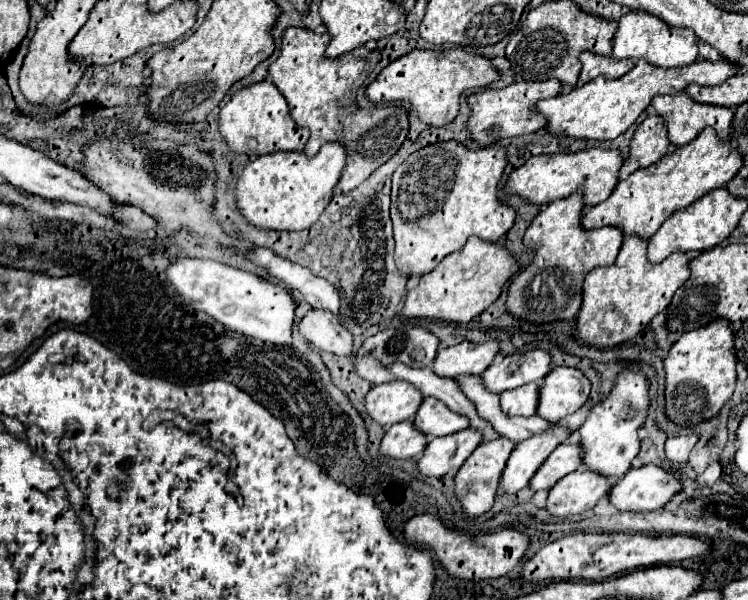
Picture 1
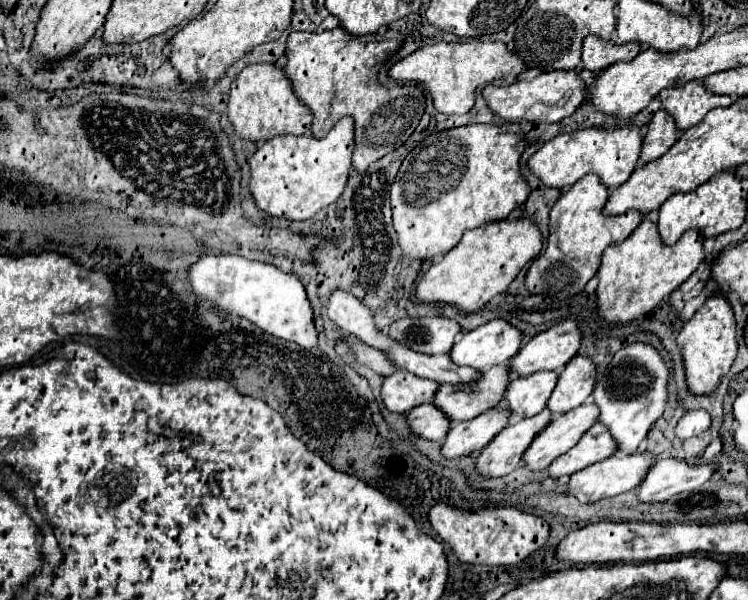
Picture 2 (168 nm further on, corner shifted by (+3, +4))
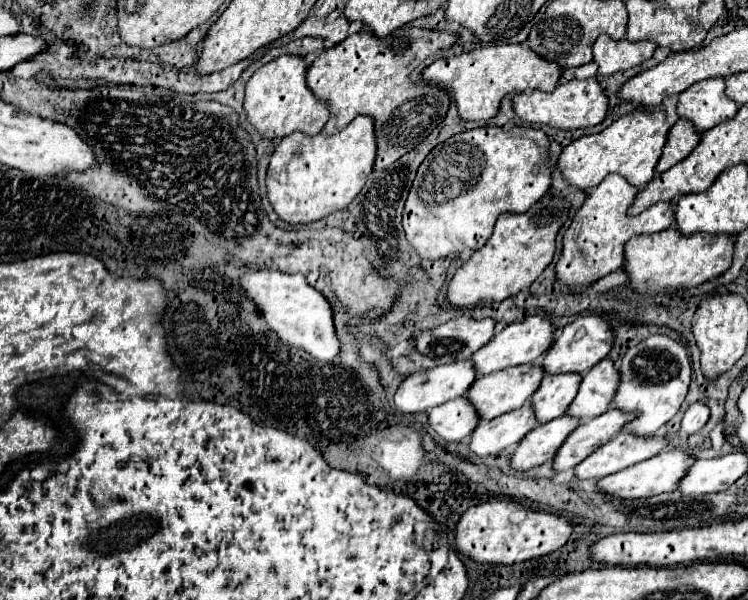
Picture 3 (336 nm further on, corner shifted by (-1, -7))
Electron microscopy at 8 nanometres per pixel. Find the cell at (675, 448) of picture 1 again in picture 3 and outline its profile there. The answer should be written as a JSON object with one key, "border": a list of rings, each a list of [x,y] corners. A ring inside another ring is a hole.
{"border":[[[693,403],[687,411],[685,411],[685,417],[683,417],[683,423],[681,423],[681,431],[691,435],[691,433],[697,433],[709,419],[709,407],[705,403]]]}

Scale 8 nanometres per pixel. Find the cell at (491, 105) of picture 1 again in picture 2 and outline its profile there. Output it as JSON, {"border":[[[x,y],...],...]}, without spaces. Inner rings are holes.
{"border":[[[553,70],[535,76],[533,80],[521,80],[511,86],[485,86],[481,90],[489,110],[503,120],[531,120],[535,124],[551,124],[559,122],[565,116],[571,116],[575,108],[585,98],[585,82],[577,76],[577,72]]]}

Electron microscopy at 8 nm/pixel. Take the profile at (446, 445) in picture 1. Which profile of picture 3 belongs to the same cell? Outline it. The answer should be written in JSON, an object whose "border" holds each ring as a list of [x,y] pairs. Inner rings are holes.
{"border":[[[525,401],[523,407],[495,417],[493,421],[481,421],[471,437],[471,451],[479,457],[493,453],[513,453],[521,439],[537,427],[537,419],[533,415],[533,407]]]}

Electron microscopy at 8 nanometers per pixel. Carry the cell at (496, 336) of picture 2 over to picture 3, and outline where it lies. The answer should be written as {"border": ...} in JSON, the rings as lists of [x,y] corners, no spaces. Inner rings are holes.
{"border":[[[543,313],[525,317],[525,319],[519,321],[519,323],[507,325],[501,333],[495,333],[495,337],[491,339],[489,345],[485,345],[485,347],[481,347],[481,351],[475,351],[475,353],[473,353],[471,359],[473,359],[473,363],[475,363],[477,375],[487,375],[487,373],[501,371],[501,369],[505,369],[505,367],[541,361],[541,357],[545,355],[545,351],[553,345],[555,331],[557,331],[557,327],[555,327],[553,321],[549,319],[549,315],[543,315]]]}

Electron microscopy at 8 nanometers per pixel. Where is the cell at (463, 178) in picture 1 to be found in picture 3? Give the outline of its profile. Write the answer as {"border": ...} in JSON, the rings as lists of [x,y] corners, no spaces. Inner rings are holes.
{"border":[[[479,127],[479,129],[471,129],[471,131],[463,131],[459,135],[453,135],[451,139],[447,139],[445,143],[439,143],[421,163],[417,177],[413,181],[413,187],[409,191],[409,199],[405,203],[405,213],[403,213],[403,229],[407,235],[407,241],[413,245],[413,249],[423,257],[423,259],[441,259],[441,257],[449,257],[451,253],[463,253],[465,249],[477,251],[493,233],[495,221],[501,213],[525,213],[529,211],[551,187],[551,171],[547,165],[547,149],[549,149],[549,137],[541,131],[541,129],[533,129],[533,127],[513,127],[513,129],[503,129],[503,127]]]}

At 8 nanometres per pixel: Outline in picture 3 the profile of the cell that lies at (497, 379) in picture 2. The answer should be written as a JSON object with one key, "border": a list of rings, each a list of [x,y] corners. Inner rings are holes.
{"border":[[[537,363],[537,365],[507,367],[505,371],[497,371],[493,375],[477,377],[477,381],[467,391],[467,397],[473,401],[479,417],[483,421],[491,421],[491,419],[495,419],[495,417],[499,417],[503,413],[519,409],[525,401],[529,401],[533,397],[533,393],[537,391],[537,387],[541,385],[543,375],[545,375],[545,371],[541,371],[541,363]]]}

